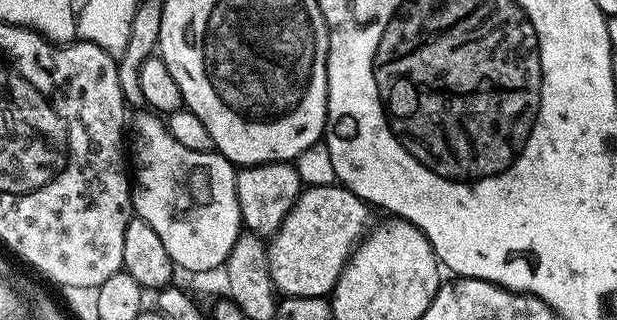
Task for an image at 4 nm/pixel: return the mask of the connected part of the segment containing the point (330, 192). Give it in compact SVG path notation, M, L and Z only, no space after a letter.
M338 183L306 186L267 245L269 271L276 290L283 297L330 295L347 260L368 232L367 212L367 202Z

